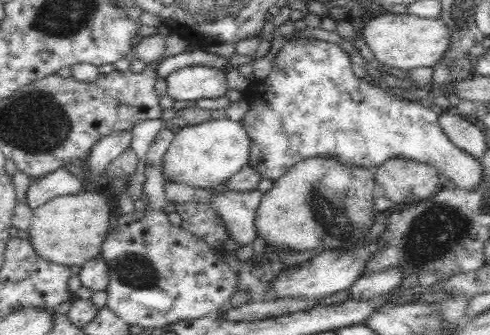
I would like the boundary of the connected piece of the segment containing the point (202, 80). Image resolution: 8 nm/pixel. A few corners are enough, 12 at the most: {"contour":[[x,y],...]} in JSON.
{"contour":[[190,65],[166,78],[168,96],[194,104],[226,97],[223,71]]}

